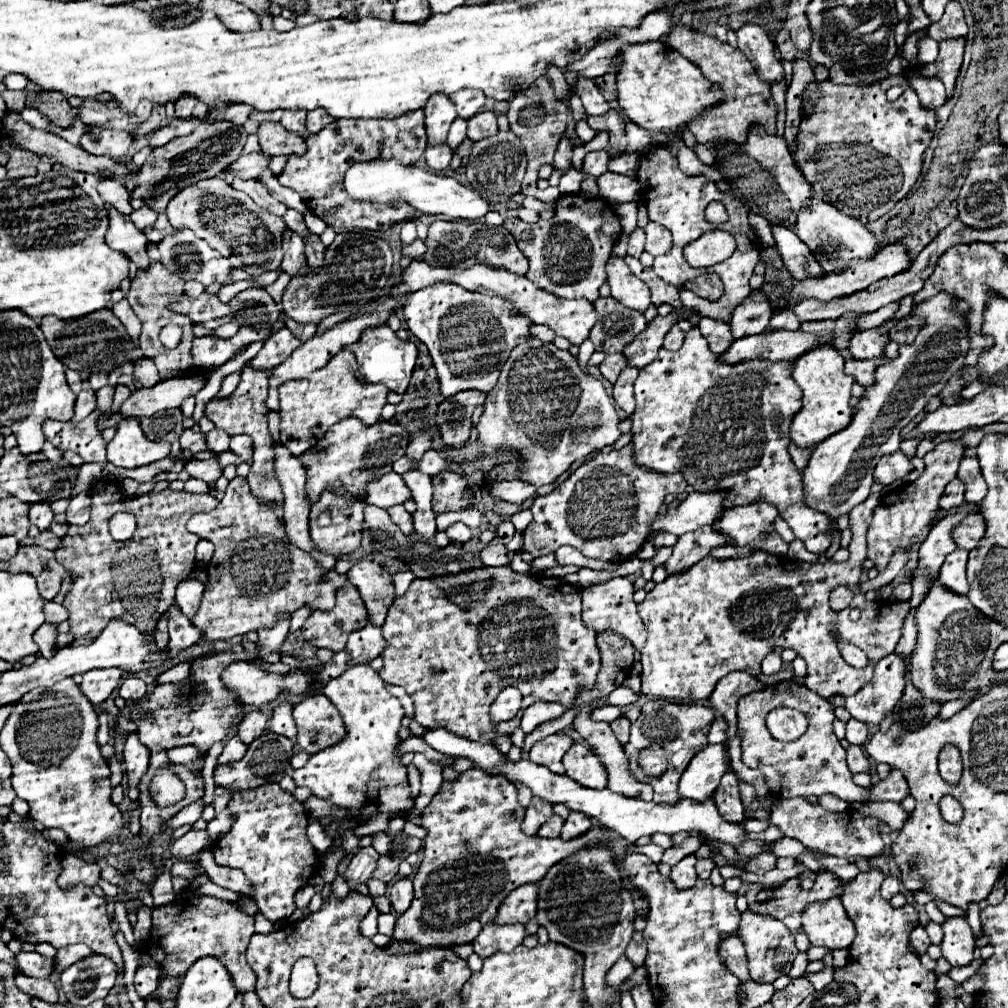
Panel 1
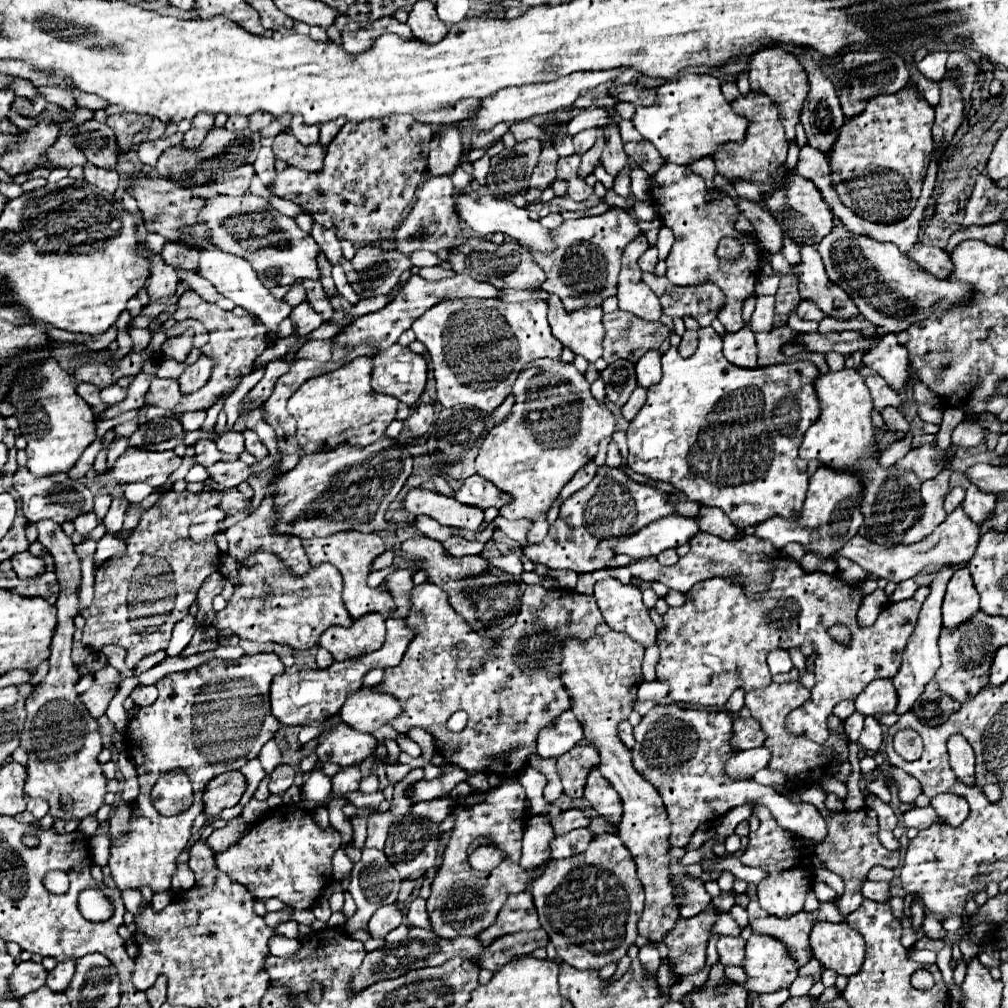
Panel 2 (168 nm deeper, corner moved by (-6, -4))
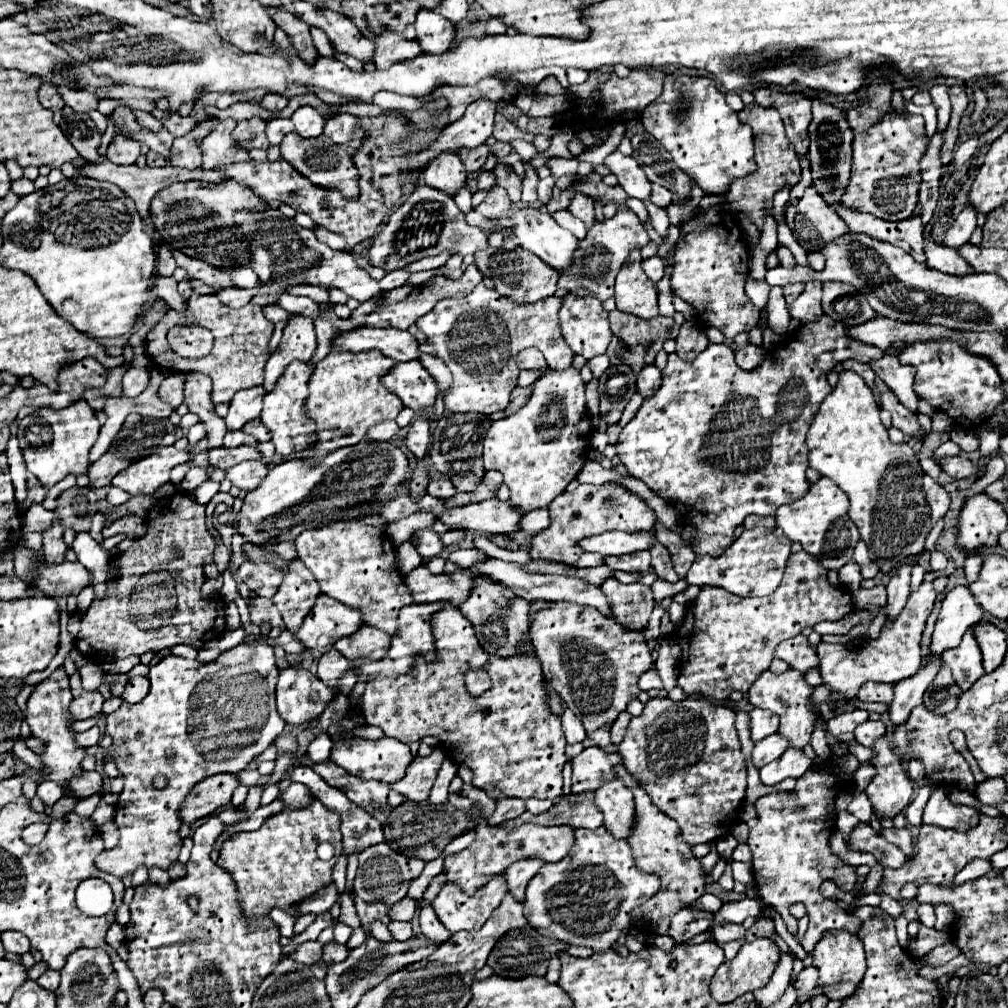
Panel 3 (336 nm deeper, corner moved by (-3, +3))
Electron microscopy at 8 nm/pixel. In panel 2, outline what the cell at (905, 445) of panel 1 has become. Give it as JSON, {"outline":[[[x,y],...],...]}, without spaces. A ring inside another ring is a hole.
{"outline":[[[962,421],[954,431],[952,431],[952,445],[960,447],[978,447],[986,443],[986,431],[980,423],[968,423]]]}

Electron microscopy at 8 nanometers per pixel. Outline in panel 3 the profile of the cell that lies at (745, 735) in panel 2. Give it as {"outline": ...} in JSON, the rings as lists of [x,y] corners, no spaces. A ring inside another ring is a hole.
{"outline":[[[753,708],[749,712],[749,726],[751,726],[751,740],[759,742],[761,738],[777,732],[777,728],[779,728],[779,716],[771,714],[769,710]]]}

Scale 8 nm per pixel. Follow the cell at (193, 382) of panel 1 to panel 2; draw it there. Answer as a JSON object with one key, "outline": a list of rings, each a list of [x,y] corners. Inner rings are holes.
{"outline":[[[186,291],[180,297],[178,311],[174,313],[176,321],[184,321],[188,317],[190,319],[198,319],[208,329],[210,343],[202,351],[204,351],[204,355],[210,355],[210,359],[214,359],[214,367],[212,367],[210,381],[200,391],[190,393],[190,395],[182,395],[176,413],[184,413],[184,411],[206,411],[206,409],[210,409],[224,393],[230,393],[230,391],[236,389],[236,381],[234,379],[240,379],[240,377],[248,375],[254,369],[254,361],[268,347],[268,329],[264,327],[262,321],[258,321],[250,313],[246,313],[242,317],[236,317],[232,311],[222,311],[214,303],[204,301],[194,291]]]}

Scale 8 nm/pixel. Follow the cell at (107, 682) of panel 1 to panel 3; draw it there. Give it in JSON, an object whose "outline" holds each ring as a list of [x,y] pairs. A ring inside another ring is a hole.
{"outline":[[[83,690],[81,696],[73,698],[71,702],[71,714],[75,720],[85,720],[85,718],[91,718],[95,716],[97,712],[101,712],[101,706],[103,706],[103,696],[95,690],[95,692],[87,692]]]}

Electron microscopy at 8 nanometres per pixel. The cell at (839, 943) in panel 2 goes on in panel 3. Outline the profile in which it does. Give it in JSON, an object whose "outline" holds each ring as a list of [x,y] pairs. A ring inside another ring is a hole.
{"outline":[[[829,930],[827,934],[823,934],[811,956],[813,966],[819,968],[819,984],[823,986],[823,994],[827,994],[831,1000],[843,1000],[847,994],[851,994],[851,990],[855,990],[865,974],[863,942],[847,930]],[[837,982],[839,986],[835,986]]]}

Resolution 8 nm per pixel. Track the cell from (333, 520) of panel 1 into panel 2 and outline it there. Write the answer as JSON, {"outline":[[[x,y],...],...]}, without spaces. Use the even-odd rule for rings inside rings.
{"outline":[[[340,531],[340,533],[330,535],[330,537],[314,537],[308,543],[306,543],[306,539],[302,539],[302,547],[304,547],[312,567],[318,567],[322,563],[330,563],[342,573],[342,579],[344,579],[342,601],[344,601],[352,619],[362,617],[366,613],[380,613],[384,619],[388,619],[392,615],[396,605],[394,605],[394,599],[392,599],[390,591],[386,587],[376,587],[376,589],[368,587],[368,575],[372,571],[372,563],[378,555],[382,555],[386,551],[384,541],[378,533]]]}

